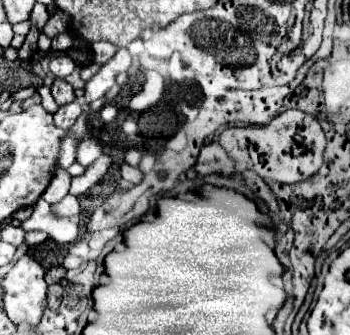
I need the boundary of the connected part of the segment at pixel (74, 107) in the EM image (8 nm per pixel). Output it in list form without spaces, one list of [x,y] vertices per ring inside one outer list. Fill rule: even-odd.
[[[73,101],[73,103],[67,103],[67,105],[59,107],[57,113],[53,115],[55,117],[55,125],[61,127],[61,129],[69,129],[75,123],[75,119],[81,115],[81,111],[83,109],[81,109],[79,101]]]

